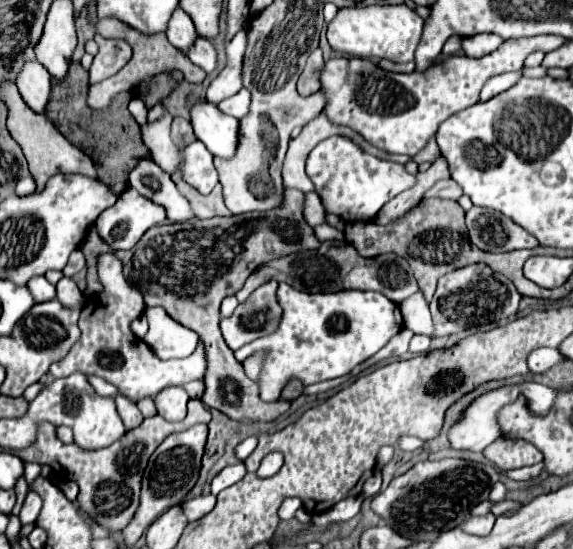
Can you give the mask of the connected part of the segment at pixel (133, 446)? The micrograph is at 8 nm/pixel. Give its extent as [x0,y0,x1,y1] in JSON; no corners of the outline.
[20,399,210,531]

